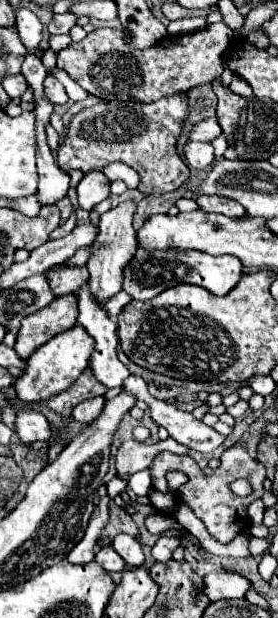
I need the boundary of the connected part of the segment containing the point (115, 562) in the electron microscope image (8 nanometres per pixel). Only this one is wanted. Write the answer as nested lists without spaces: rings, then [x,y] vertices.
[[[103,547],[95,555],[95,563],[99,563],[107,573],[121,573],[125,567],[125,561],[121,561],[121,557],[115,553],[113,547]]]

